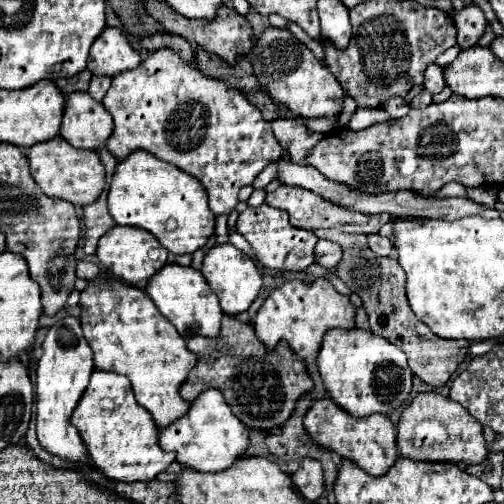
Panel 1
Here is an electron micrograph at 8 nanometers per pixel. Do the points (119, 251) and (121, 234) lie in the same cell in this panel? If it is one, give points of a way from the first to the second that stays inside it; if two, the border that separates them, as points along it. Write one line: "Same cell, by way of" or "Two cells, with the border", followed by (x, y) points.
Same cell, by way of (111, 243)

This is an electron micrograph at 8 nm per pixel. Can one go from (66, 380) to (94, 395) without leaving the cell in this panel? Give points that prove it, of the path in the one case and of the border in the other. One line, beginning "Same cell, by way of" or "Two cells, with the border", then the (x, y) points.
Two cells, with the border (87, 449), (85, 444), (83, 444), (83, 440), (81, 440), (79, 431), (71, 424), (70, 419), (83, 392), (87, 389), (91, 374), (95, 369)

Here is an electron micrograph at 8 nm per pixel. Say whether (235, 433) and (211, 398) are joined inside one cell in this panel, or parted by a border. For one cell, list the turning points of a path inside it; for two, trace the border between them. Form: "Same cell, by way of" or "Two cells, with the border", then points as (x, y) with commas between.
Same cell, by way of (223, 416)

